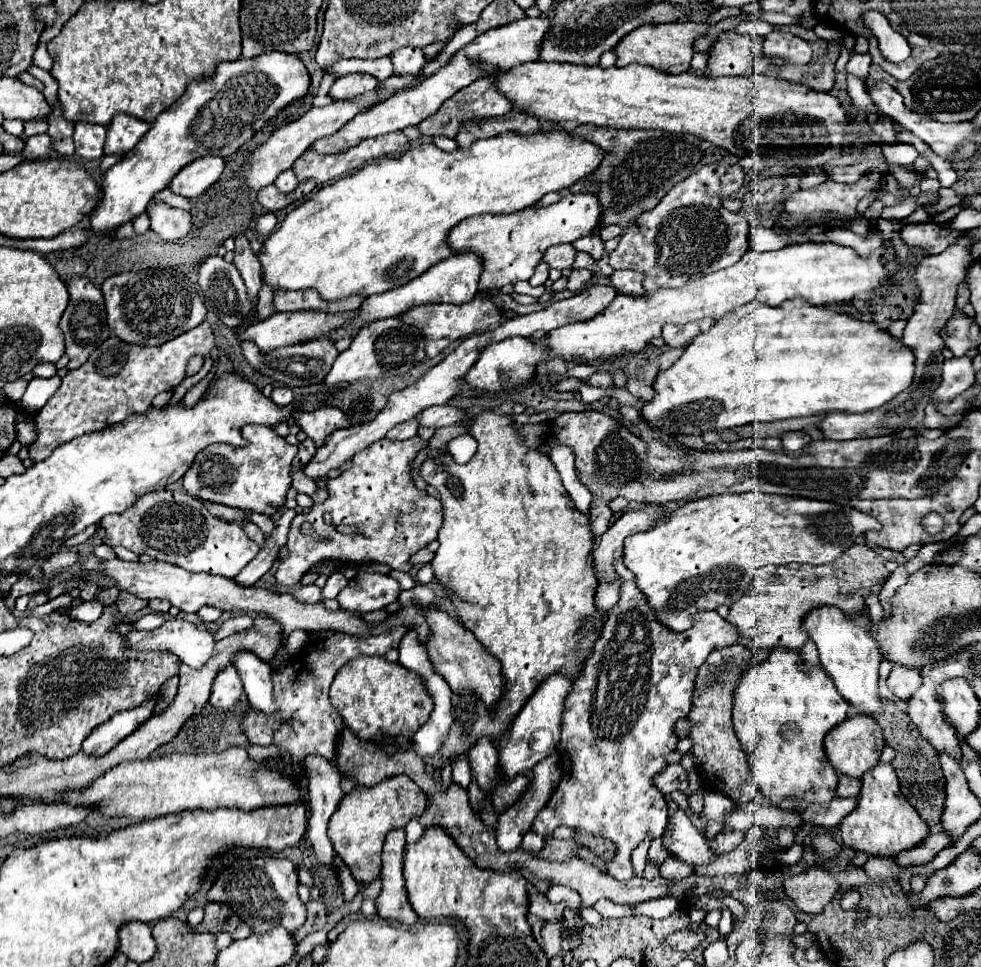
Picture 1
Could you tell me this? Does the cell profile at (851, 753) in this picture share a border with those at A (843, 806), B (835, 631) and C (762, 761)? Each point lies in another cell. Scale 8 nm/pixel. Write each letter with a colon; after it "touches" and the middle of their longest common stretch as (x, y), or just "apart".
A: apart
B: touches (864, 713)
C: touches (824, 750)

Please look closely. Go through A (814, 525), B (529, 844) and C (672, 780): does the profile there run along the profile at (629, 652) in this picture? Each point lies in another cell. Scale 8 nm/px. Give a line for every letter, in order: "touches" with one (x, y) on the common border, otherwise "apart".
A: touches (651, 608)
B: touches (536, 832)
C: touches (655, 785)

